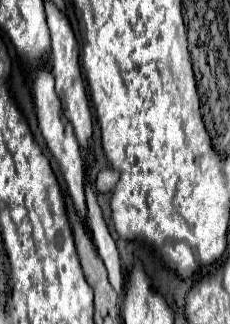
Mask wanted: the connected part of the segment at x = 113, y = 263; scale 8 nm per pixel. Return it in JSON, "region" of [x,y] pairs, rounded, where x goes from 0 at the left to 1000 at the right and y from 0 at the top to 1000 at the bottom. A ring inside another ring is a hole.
{"region":[[[374,571],[374,639],[383,639],[374,688],[383,688],[383,707],[391,707],[400,744],[417,756],[417,775],[435,787],[435,799],[452,806],[452,818],[470,830],[478,880],[496,886],[504,904],[522,904],[530,880],[539,880],[539,849],[530,849],[530,818],[522,818],[513,769],[504,769],[504,750],[496,750],[487,725],[470,719],[470,701],[452,688],[443,651],[435,651],[435,633],[426,633],[417,602],[391,583],[391,571]]]}

